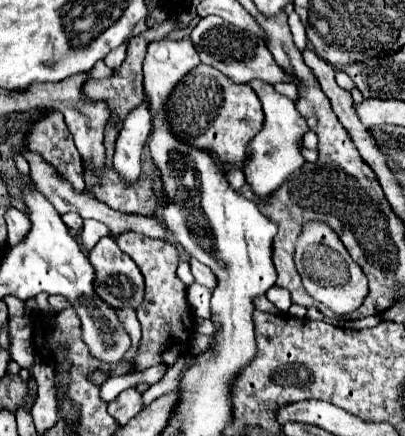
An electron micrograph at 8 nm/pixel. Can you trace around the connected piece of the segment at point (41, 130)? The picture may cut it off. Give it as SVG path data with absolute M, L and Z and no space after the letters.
M50 112L34 124L26 144L28 148L34 148L34 152L40 152L48 164L54 164L54 168L74 184L74 190L84 192L82 158L60 112Z

